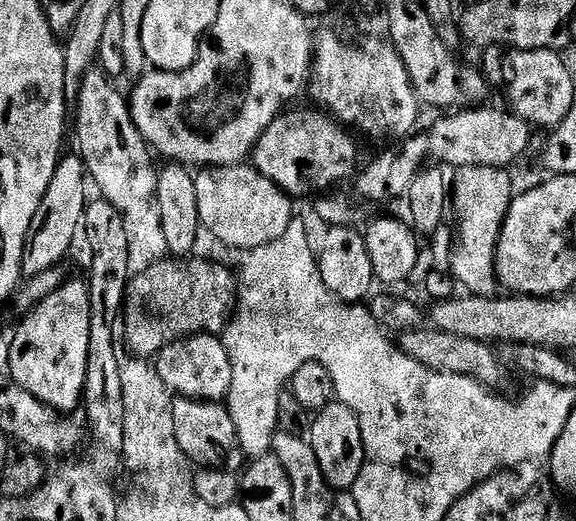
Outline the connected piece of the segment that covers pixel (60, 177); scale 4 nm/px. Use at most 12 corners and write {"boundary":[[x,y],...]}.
{"boundary":[[64,155],[29,229],[25,278],[66,261],[85,221],[87,171]]}

